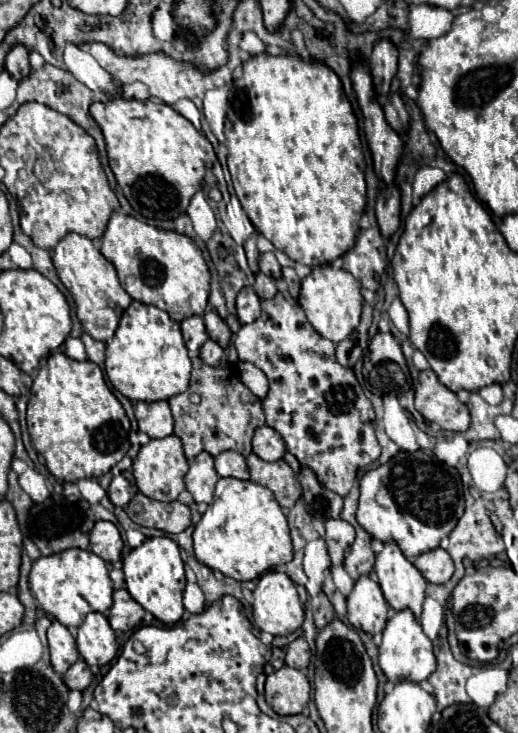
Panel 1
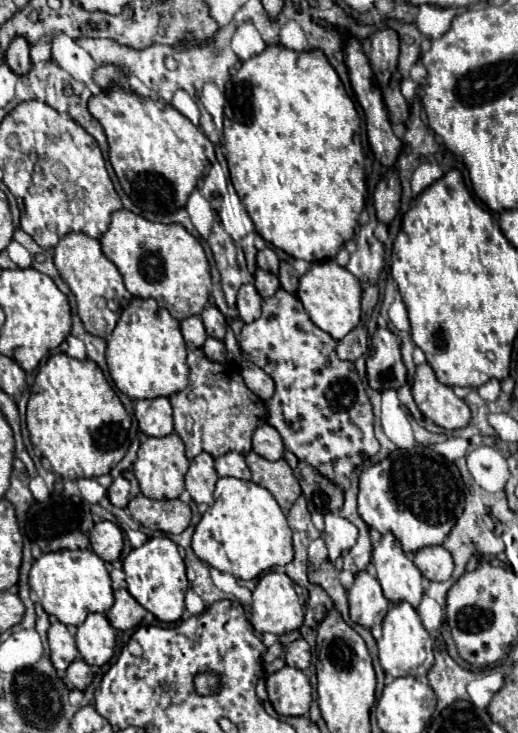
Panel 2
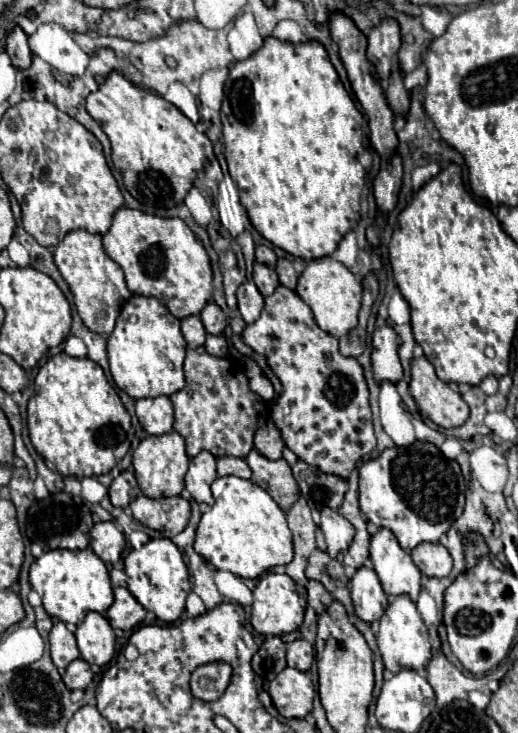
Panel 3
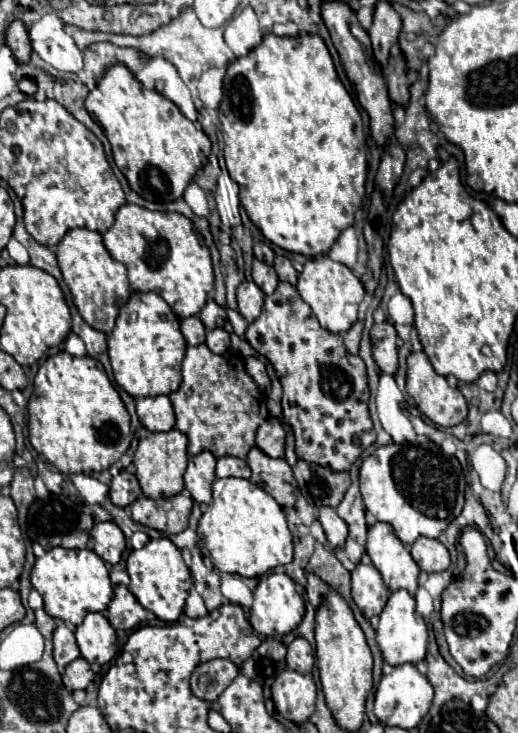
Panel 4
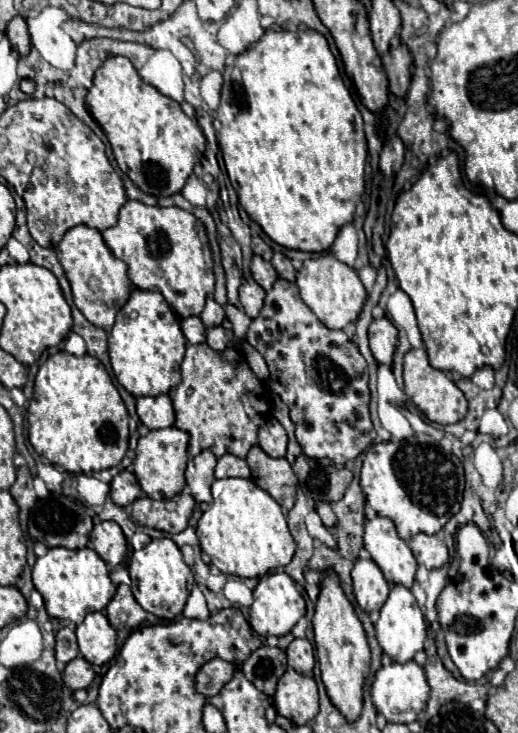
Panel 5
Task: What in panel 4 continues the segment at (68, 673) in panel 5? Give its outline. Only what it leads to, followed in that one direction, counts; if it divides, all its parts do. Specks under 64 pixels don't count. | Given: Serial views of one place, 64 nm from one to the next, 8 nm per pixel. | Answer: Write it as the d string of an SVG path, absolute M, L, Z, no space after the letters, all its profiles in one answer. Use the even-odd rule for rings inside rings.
M76 658L74 662L70 662L66 666L66 672L62 676L64 680L64 686L74 692L74 690L84 690L94 678L94 672L90 668L90 664L84 660L84 658Z

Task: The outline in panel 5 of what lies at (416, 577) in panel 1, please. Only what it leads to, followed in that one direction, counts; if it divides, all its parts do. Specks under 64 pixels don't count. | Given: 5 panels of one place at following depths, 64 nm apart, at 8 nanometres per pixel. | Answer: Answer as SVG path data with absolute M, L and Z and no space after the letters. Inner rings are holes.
M376 516L366 520L364 548L390 584L404 584L406 588L414 586L418 562L408 542L396 534L396 528L388 518Z

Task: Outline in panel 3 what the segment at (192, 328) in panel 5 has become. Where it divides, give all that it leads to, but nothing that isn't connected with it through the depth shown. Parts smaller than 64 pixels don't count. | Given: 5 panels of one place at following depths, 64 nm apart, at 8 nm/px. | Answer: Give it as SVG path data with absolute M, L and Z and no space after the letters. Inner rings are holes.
M188 316L188 318L184 318L182 320L182 334L184 334L184 340L186 340L188 348L204 346L206 328L204 328L200 316Z

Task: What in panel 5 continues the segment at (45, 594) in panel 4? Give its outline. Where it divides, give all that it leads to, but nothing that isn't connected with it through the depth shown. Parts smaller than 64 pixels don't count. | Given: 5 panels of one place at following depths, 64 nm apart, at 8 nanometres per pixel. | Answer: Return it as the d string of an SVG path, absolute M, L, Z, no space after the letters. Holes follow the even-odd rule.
M50 548L46 556L36 560L32 582L44 598L46 612L58 620L70 620L74 624L82 624L88 612L102 612L114 596L114 586L108 576L106 562L92 548Z

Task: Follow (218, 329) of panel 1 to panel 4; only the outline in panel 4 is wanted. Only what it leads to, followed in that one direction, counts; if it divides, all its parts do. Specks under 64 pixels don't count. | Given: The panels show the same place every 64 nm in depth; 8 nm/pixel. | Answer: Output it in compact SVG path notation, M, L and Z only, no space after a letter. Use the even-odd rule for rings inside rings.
M212 298L206 302L206 306L202 308L202 312L200 312L198 316L200 316L200 320L204 322L206 330L224 328L224 324L226 324L226 310L220 308Z

